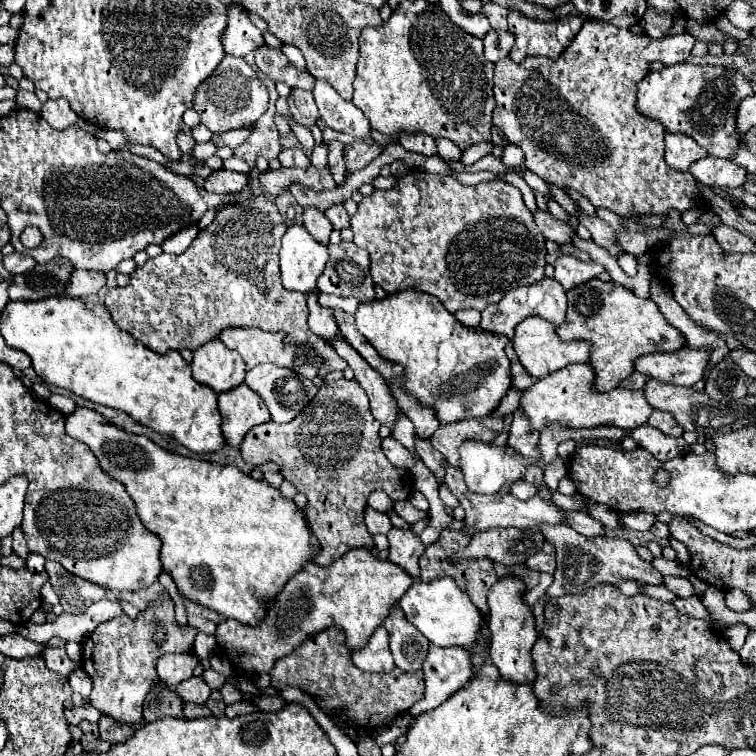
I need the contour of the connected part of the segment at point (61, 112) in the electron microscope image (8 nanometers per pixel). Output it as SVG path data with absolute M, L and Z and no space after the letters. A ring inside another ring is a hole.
M58 98L58 100L46 100L42 110L40 110L40 116L56 130L64 130L64 128L70 128L78 122L78 116L76 112L70 108L70 104L64 100L64 98Z

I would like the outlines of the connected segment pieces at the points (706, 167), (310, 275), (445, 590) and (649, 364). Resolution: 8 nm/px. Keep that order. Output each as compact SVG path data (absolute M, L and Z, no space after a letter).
M706 156L700 162L694 162L690 166L690 174L704 186L714 188L740 188L746 182L744 166L738 166L732 160L720 160L714 156Z
M294 224L282 236L280 278L282 286L292 292L318 292L316 280L324 272L328 248L320 246L302 226Z
M452 578L414 582L400 598L398 608L404 612L404 618L436 646L472 646L484 624L482 614L468 602L468 596L452 582Z
M684 348L680 352L656 352L636 358L634 370L646 374L658 382L676 386L694 386L702 380L704 368L710 358L710 348L692 350Z

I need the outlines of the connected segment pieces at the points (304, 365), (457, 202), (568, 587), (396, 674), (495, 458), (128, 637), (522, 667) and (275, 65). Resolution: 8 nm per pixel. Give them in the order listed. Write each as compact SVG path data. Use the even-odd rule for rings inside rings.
M224 328L218 336L226 348L236 350L242 360L246 362L246 368L250 370L252 366L258 366L262 362L272 362L276 366L282 368L290 368L296 370L298 374L304 374L306 378L314 378L318 376L318 368L320 368L320 358L316 358L316 354L312 354L312 350L308 350L306 346L288 346L284 342L284 334L272 334L272 332L264 332L260 328Z
M410 170L396 178L394 188L374 190L362 198L358 212L352 216L352 232L354 244L370 252L370 276L376 286L388 294L400 290L432 294L452 314L464 308L484 310L488 304L498 302L508 290L544 278L546 238L540 234L520 190L504 180L464 186L450 174Z
M544 526L538 528L548 544L554 546L556 554L556 572L554 582L548 588L548 598L558 598L564 594L580 594L590 586L598 586L602 582L622 582L622 580L642 580L648 584L662 584L662 574L650 564L642 562L628 540L622 538L586 538L568 526Z
M336 626L328 628L310 636L298 650L274 664L270 672L272 686L278 690L284 690L286 686L302 688L310 696L318 698L324 712L344 710L362 732L374 732L388 726L394 716L410 710L424 696L422 672L408 674L400 668L394 668L388 674L370 674L352 666L350 656L352 652L344 644L342 630Z
M474 440L464 442L464 446L460 446L460 454L466 486L474 494L496 494L506 484L520 480L528 464L538 462L534 458L510 458L504 454L504 448L494 448L486 442Z
M158 598L136 620L120 616L100 624L82 644L82 668L92 680L92 704L118 722L140 722L142 702L156 682L156 660L170 650L190 652L196 634L196 628L176 622L174 604L166 598Z
M500 578L496 582L498 586L492 586L488 594L488 606L490 606L490 616L488 616L488 630L490 630L490 658L492 664L498 668L500 676L508 682L514 684L532 684L536 680L536 670L534 670L534 660L530 656L530 650L534 642L538 640L536 628L534 628L534 616L532 610L526 606L522 600L522 592L526 590L522 580L518 578Z
M260 46L256 50L256 66L258 70L274 80L274 82L284 82L290 88L302 88L302 90L314 90L314 78L312 74L308 74L306 70L296 68L280 50L276 48L268 48L268 46Z

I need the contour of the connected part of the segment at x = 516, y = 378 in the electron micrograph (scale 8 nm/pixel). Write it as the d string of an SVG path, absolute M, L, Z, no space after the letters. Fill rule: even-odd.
M514 358L510 362L510 370L512 370L512 388L514 390L526 390L528 386L532 386L532 382L536 382L536 378L528 376L528 372L522 368L518 358Z

